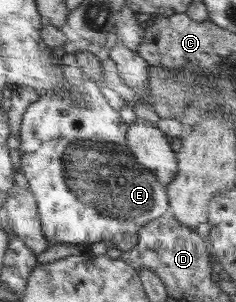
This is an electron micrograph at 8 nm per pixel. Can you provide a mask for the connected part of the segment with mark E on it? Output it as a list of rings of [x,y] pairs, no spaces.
[[[71,55],[69,59],[71,59],[71,63],[64,66],[64,74],[69,75],[73,80],[75,79],[71,85],[77,87],[77,89],[81,89],[81,93],[83,93],[83,87],[81,87],[81,85],[85,85],[85,97],[81,99],[81,105],[75,105],[79,99],[79,97],[76,97],[76,100],[73,102],[73,107],[71,107],[71,105],[67,103],[67,100],[69,99],[65,99],[63,95],[52,96],[51,94],[40,93],[38,99],[27,107],[27,110],[23,114],[19,132],[19,139],[21,140],[19,151],[21,154],[22,173],[24,173],[29,183],[28,189],[35,196],[35,200],[37,200],[39,220],[41,220],[43,234],[45,234],[45,238],[47,238],[49,245],[53,246],[58,243],[69,243],[72,245],[84,245],[88,247],[90,244],[97,243],[97,241],[101,240],[111,244],[114,241],[123,239],[125,235],[130,236],[134,232],[137,233],[147,222],[157,219],[159,216],[168,214],[168,195],[166,194],[166,186],[161,185],[144,165],[141,165],[141,163],[136,160],[133,153],[129,150],[126,141],[128,125],[121,119],[119,111],[115,111],[115,109],[107,103],[107,99],[101,95],[101,89],[89,79],[88,75],[85,75],[84,71],[79,69],[78,58],[75,59],[75,57]]]

